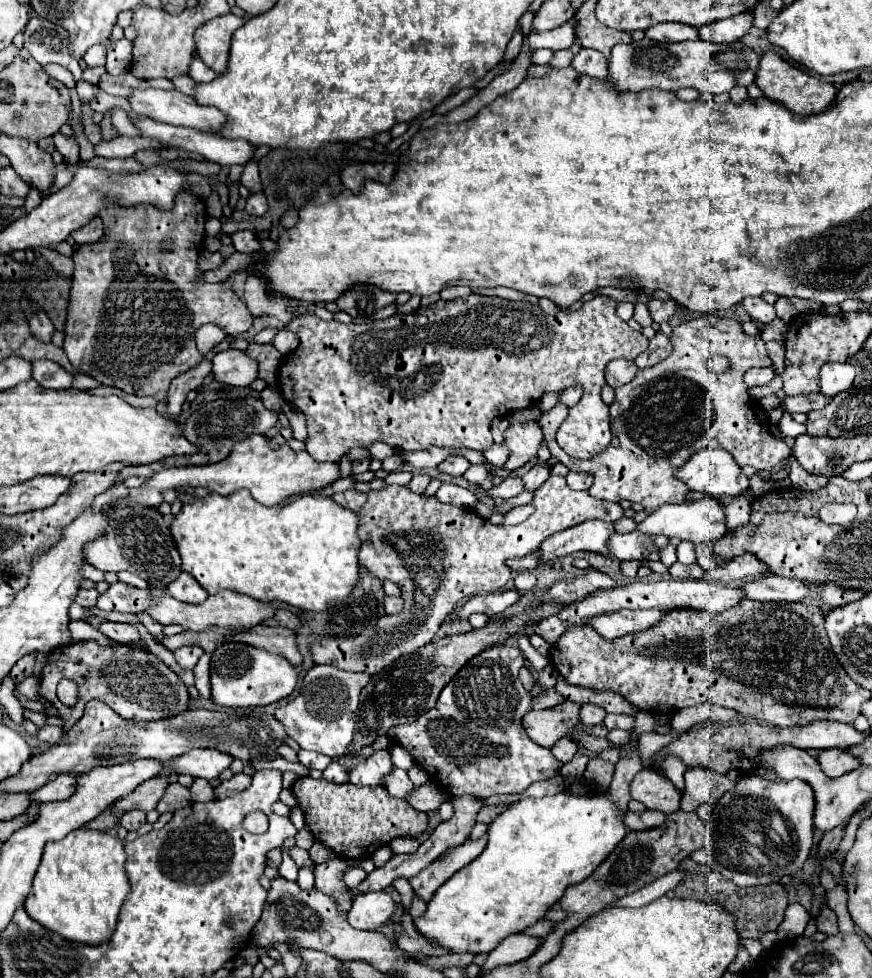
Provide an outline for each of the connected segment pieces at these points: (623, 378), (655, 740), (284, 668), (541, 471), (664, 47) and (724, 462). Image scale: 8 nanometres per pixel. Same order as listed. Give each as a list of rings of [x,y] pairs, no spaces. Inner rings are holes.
[[[612,360],[606,366],[606,382],[608,382],[608,386],[616,388],[616,386],[622,386],[622,384],[628,384],[636,376],[636,372],[638,372],[638,368],[636,368],[634,362]]]
[[[672,730],[668,734],[644,734],[642,740],[640,740],[640,758],[644,762],[644,766],[650,764],[650,758],[664,746],[668,746],[670,742],[678,740],[684,732],[678,732],[678,730]]]
[[[224,642],[212,654],[210,680],[212,680],[212,700],[218,706],[248,708],[248,706],[266,706],[290,696],[298,684],[298,674],[284,656],[270,654],[262,648],[242,642]]]
[[[544,464],[544,466],[534,466],[532,470],[528,470],[526,474],[524,474],[524,486],[526,486],[526,490],[530,490],[530,492],[534,492],[538,486],[542,486],[544,482],[546,482],[546,478],[550,476],[550,468]]]
[[[702,38],[678,44],[660,44],[654,40],[640,40],[630,44],[618,44],[612,48],[608,60],[608,80],[618,92],[642,92],[642,90],[666,90],[678,92],[680,88],[696,88],[698,92],[730,92],[734,86],[750,86],[756,74],[756,52],[742,42],[712,44]]]
[[[702,448],[690,456],[690,460],[678,470],[678,478],[692,490],[704,492],[710,496],[738,496],[748,490],[748,476],[742,474],[740,466],[732,458],[730,452],[722,448]]]

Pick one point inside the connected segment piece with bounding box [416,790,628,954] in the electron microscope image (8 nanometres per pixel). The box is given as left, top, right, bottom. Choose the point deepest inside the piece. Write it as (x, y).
(537, 847)

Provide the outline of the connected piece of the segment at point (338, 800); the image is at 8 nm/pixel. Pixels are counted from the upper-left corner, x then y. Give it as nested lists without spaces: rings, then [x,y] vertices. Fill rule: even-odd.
[[[310,776],[298,778],[292,786],[300,808],[306,814],[306,826],[314,838],[332,848],[340,858],[370,858],[374,850],[386,846],[394,838],[418,838],[428,824],[428,816],[408,804],[404,798],[394,798],[384,786],[360,788],[350,782],[332,784]]]

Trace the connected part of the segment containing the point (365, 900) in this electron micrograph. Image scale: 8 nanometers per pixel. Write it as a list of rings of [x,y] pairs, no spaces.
[[[366,892],[356,896],[348,912],[348,922],[358,930],[376,930],[392,920],[396,912],[396,902],[388,892]]]

